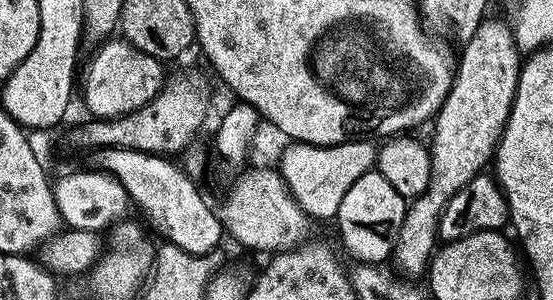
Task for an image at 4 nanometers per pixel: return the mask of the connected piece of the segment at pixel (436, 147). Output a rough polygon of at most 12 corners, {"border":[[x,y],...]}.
{"border":[[485,19],[431,125],[430,180],[405,207],[394,261],[423,277],[446,202],[489,167],[522,63]]}

